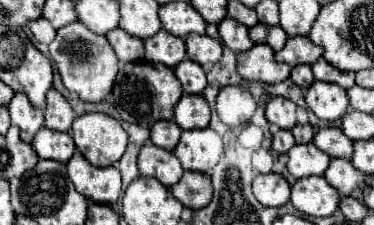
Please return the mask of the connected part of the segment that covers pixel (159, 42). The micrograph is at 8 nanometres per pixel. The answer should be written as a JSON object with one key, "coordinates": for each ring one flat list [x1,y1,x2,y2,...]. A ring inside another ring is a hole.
{"coordinates":[[159,30,155,36,145,40,145,60,159,62,169,68,177,66,185,58,185,40,165,30]]}

